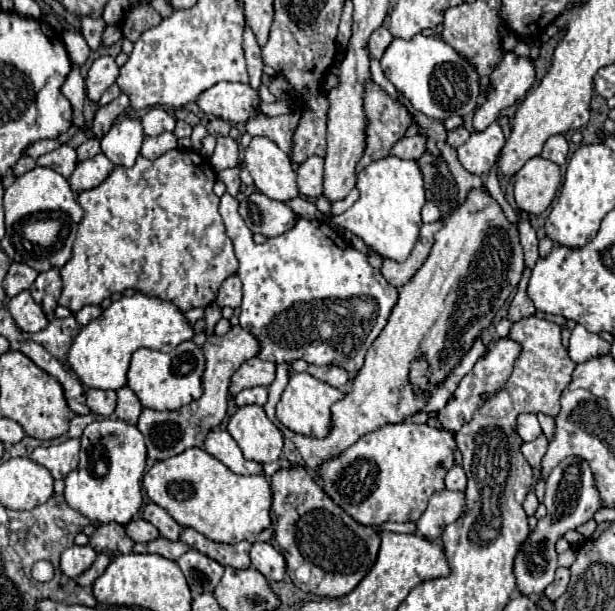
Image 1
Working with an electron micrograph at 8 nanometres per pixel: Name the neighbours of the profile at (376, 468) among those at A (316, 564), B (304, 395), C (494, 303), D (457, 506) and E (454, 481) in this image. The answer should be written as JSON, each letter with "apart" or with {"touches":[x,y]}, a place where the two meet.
{"A":{"touches":[339,505]},"B":"apart","C":{"touches":[357,441]},"D":{"touches":[428,501]},"E":{"touches":[445,475]}}

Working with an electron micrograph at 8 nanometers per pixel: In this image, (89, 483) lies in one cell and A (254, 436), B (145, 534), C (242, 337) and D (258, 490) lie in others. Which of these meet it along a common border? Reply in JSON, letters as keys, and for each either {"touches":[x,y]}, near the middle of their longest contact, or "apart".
{"A":"apart","B":{"touches":[131,519]},"C":{"touches":[144,442]},"D":{"touches":[141,482]}}

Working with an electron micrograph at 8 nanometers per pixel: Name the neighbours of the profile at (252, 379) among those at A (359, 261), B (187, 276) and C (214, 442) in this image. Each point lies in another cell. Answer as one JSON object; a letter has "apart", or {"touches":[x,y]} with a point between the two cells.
{"A":{"touches":[266,360]},"B":"apart","C":"apart"}

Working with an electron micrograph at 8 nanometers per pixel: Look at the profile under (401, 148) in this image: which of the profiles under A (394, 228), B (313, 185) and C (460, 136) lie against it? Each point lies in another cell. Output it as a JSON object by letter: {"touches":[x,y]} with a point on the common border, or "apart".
{"A":{"touches":[402,158]},"B":"apart","C":"apart"}

